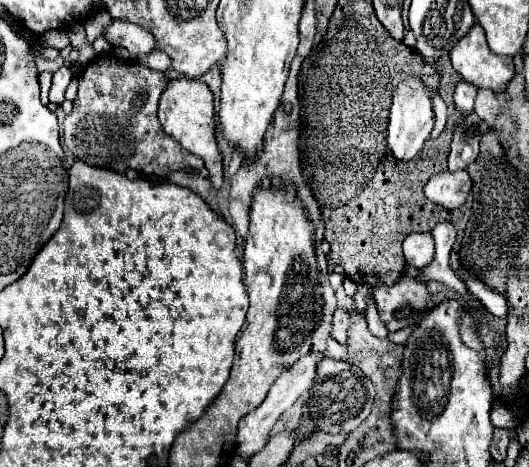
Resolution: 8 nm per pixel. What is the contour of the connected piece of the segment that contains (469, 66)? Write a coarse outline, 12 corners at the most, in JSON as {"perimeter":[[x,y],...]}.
{"perimeter":[[477,22],[449,58],[461,78],[497,92],[513,58],[493,54]]}

